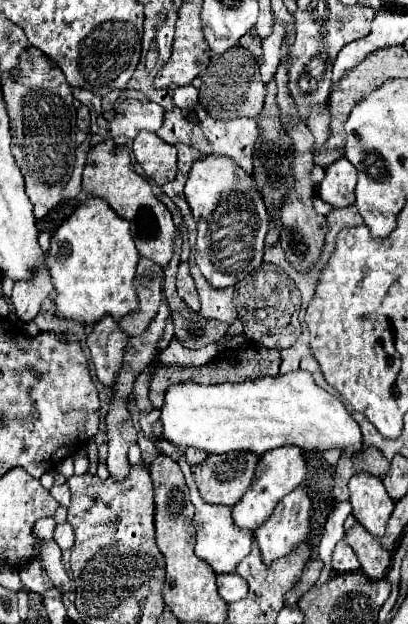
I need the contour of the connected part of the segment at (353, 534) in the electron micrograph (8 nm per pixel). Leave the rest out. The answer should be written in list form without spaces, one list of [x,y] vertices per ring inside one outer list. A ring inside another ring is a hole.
[[[355,524],[353,528],[349,528],[345,532],[343,540],[355,550],[355,554],[361,562],[361,570],[369,578],[373,578],[373,580],[385,578],[385,574],[391,566],[391,552],[381,546],[381,538],[369,534],[361,524]]]

